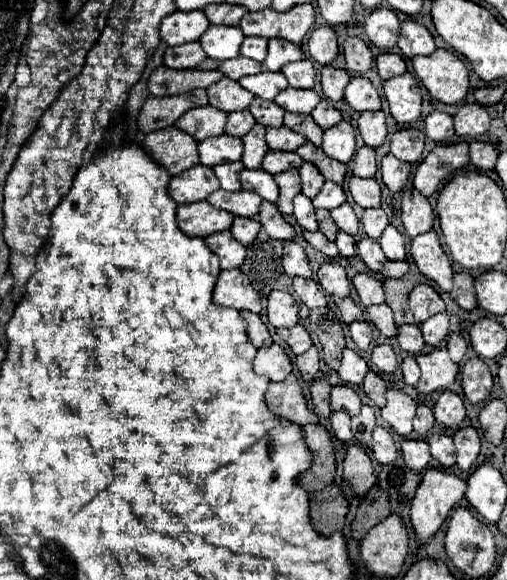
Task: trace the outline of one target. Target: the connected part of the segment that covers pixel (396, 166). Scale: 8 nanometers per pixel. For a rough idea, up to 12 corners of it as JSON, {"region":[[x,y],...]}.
{"region":[[387,153],[381,161],[383,183],[403,191],[411,165]]}

